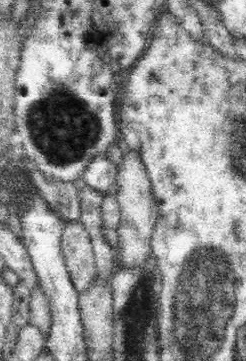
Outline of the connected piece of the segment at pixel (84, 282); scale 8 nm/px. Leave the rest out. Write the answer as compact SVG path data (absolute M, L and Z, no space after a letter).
M79 218L65 220L59 239L59 250L76 296L84 294L94 284L95 257L90 232Z

